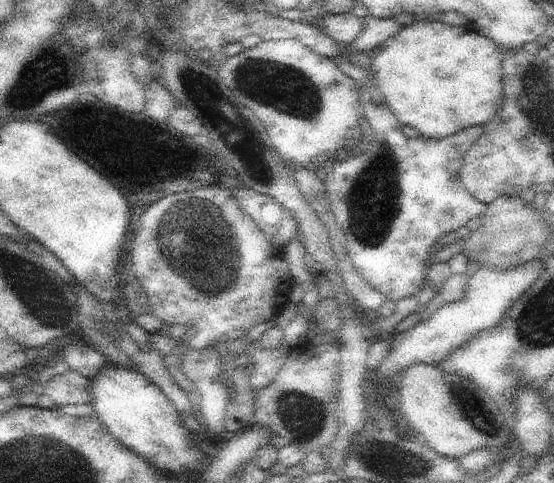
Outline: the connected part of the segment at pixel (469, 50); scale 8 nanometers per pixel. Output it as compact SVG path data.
M424 16L420 17L418 21L413 22L407 27L401 29L401 32L397 33L390 41L388 41L383 47L381 53L373 60L373 72L374 78L378 82L378 87L381 89L382 95L385 97L387 106L391 109L391 112L407 126L412 126L419 132L420 135L441 140L442 138L454 135L456 132L469 128L475 125L484 125L489 119L492 119L501 110L504 104L504 88L502 83L503 78L503 63L504 56L501 49L491 40L489 37L478 33L470 28L468 25L452 26L440 21L428 20Z

